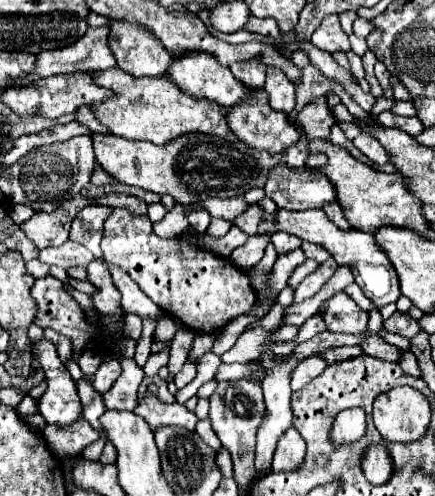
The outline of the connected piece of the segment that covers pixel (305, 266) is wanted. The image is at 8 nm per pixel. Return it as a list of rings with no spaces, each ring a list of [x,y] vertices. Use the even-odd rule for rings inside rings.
[[[307,259],[292,273],[289,278],[289,287],[291,287],[291,289],[296,289],[297,285],[299,285],[307,275],[315,271],[318,267],[319,264],[317,262],[312,259]]]

